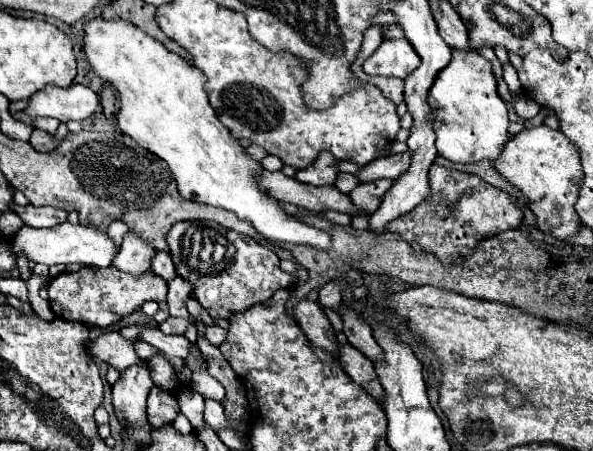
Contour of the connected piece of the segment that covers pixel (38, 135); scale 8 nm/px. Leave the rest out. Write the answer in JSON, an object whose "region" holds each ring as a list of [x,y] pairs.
{"region":[[[34,129],[28,143],[30,143],[36,151],[40,151],[40,153],[48,153],[48,151],[54,151],[54,149],[56,149],[56,143],[58,143],[58,141],[54,141],[52,135],[48,135],[48,133],[40,131],[40,129]]]}

